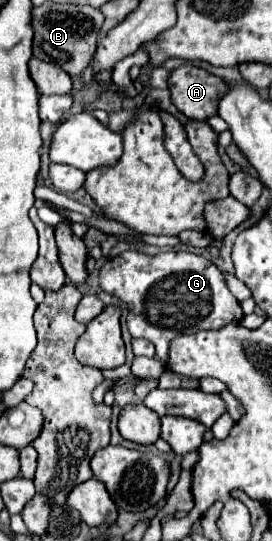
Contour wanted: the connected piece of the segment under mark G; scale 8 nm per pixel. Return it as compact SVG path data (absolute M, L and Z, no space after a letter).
M126 250L116 258L106 260L106 264L100 268L100 288L128 306L130 334L134 338L150 340L156 346L158 360L164 364L168 362L168 346L176 336L200 330L220 330L234 320L242 320L240 302L226 288L222 272L208 258L194 252L160 252L156 256L148 256L138 250Z

